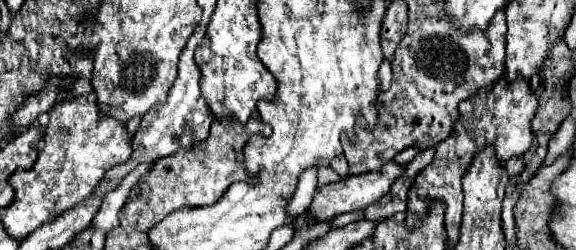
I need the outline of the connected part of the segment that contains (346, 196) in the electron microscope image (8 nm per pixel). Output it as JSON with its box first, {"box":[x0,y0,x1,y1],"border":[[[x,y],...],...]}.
{"box":[308,163,404,223],"border":[[[386,163],[382,169],[378,169],[376,173],[362,173],[362,175],[348,175],[342,181],[336,183],[328,183],[322,189],[316,189],[314,199],[308,207],[310,211],[310,221],[314,223],[324,223],[334,219],[340,213],[348,213],[348,211],[358,211],[358,209],[366,209],[368,205],[372,205],[374,201],[378,201],[384,193],[388,193],[390,185],[394,183],[396,177],[400,177],[404,171],[404,165],[396,165],[396,163]]]}

